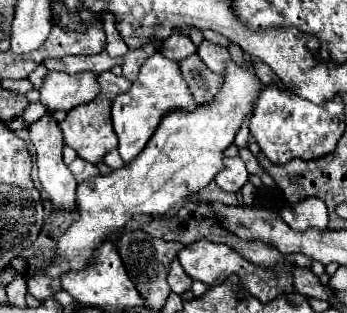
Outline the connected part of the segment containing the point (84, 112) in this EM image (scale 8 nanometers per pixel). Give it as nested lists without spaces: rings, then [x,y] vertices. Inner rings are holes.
[[[100,73],[98,75],[98,81],[100,81],[100,87],[102,87],[102,93],[96,101],[90,101],[86,105],[78,105],[74,107],[66,119],[60,123],[60,129],[64,133],[64,143],[68,147],[72,147],[80,159],[88,161],[88,163],[102,163],[104,155],[112,149],[118,147],[118,139],[116,139],[116,133],[114,133],[114,127],[110,123],[110,105],[114,101],[114,97],[118,93],[124,93],[128,91],[128,87],[132,85],[130,81],[126,81],[124,77],[116,77],[114,73]]]

